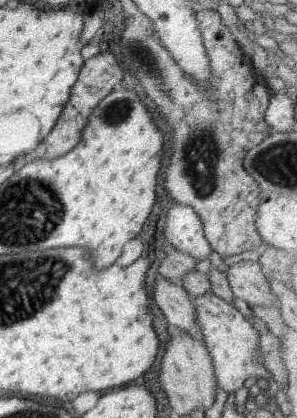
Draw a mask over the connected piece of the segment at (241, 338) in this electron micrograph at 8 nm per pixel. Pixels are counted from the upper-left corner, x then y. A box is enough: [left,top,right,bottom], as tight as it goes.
[191,291,266,393]

